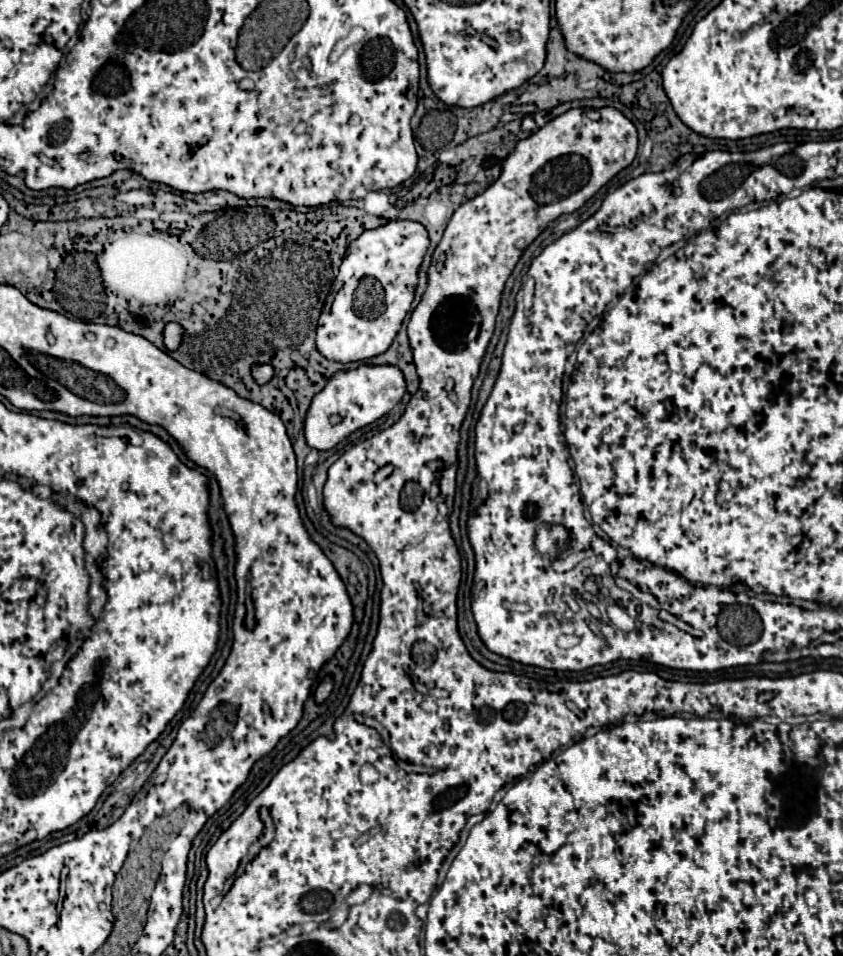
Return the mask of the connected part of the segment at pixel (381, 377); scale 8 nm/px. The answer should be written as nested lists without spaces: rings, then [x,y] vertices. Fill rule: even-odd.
[[[358,365],[342,369],[328,377],[328,383],[320,393],[314,395],[304,419],[304,433],[308,447],[316,451],[328,451],[356,429],[366,427],[388,415],[404,397],[406,379],[398,365]]]

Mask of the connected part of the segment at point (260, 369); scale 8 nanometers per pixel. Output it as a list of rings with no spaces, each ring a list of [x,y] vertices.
[[[256,363],[256,365],[252,365],[250,369],[253,378],[260,385],[269,382],[275,375],[274,367],[272,367],[270,363]]]

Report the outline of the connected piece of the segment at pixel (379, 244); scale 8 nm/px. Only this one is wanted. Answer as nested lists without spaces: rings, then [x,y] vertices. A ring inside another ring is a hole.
[[[390,221],[364,231],[348,245],[336,277],[336,297],[322,309],[316,329],[316,347],[326,359],[340,363],[362,361],[390,347],[414,299],[418,267],[426,249],[428,233],[416,221]],[[364,277],[372,277],[378,283],[362,283]]]

